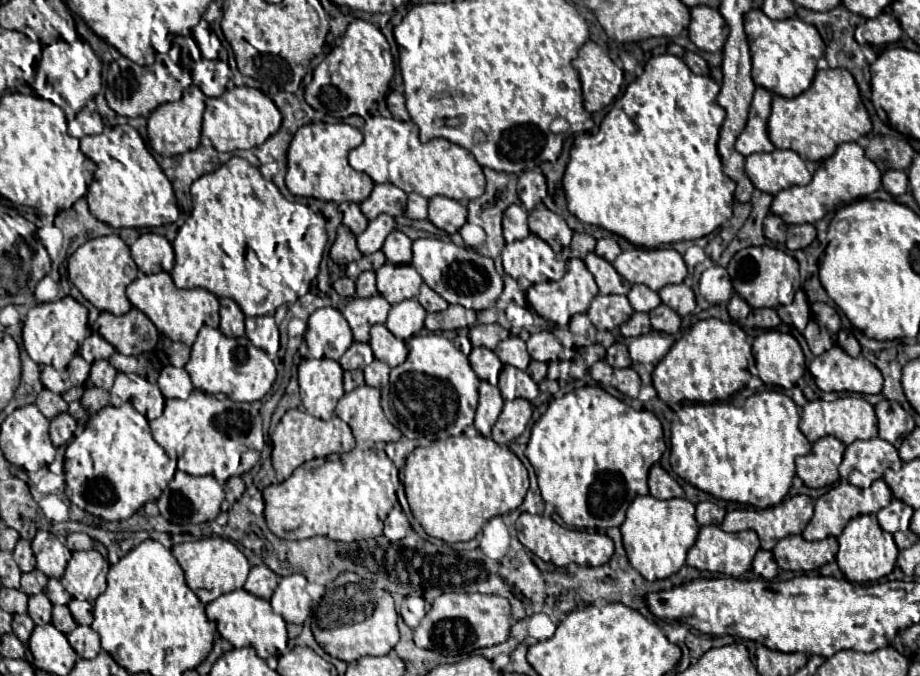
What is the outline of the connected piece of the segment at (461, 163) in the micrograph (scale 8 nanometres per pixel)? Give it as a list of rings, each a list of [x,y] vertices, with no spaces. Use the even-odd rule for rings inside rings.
[[[375,116],[365,122],[363,136],[363,144],[349,154],[349,164],[359,172],[369,174],[373,182],[395,184],[407,194],[417,192],[425,198],[441,194],[459,202],[475,200],[485,192],[483,168],[477,164],[475,156],[445,138],[421,142],[419,128],[413,120],[399,122],[395,118]]]

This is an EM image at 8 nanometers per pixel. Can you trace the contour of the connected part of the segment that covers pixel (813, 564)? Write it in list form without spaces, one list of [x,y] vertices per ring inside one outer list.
[[[787,536],[779,540],[779,544],[771,552],[781,570],[811,572],[835,560],[837,538],[807,542],[803,540],[803,536]]]

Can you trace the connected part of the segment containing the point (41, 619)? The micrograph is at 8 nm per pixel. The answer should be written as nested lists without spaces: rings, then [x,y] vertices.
[[[41,592],[35,596],[29,596],[29,612],[27,612],[35,624],[49,624],[51,622],[51,602]]]

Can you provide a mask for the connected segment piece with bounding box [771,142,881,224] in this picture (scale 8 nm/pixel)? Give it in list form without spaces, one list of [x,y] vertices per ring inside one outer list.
[[[845,142],[837,148],[833,156],[823,160],[823,164],[813,174],[813,180],[807,186],[791,186],[781,190],[773,204],[771,212],[781,216],[787,224],[815,224],[821,220],[829,210],[839,208],[857,198],[865,198],[873,194],[881,186],[881,172],[879,168],[865,156],[865,150],[857,142]]]

